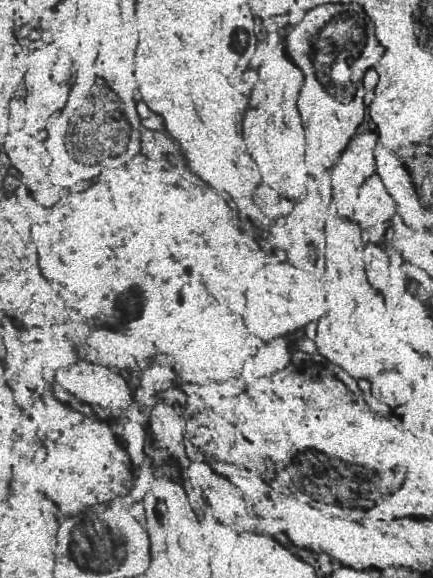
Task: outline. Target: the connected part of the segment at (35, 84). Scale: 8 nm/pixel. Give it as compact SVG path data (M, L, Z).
M41 46L35 52L29 54L29 68L25 74L25 88L27 88L27 118L25 118L25 132L29 136L35 136L39 130L45 130L51 116L65 108L67 96L69 96L69 84L59 86L53 82L53 68L57 62L59 48L55 46Z

